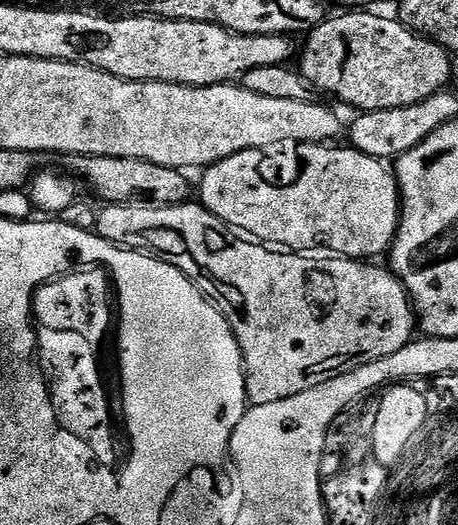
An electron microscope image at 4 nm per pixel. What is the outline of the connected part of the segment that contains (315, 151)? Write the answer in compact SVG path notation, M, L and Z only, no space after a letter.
M285 140L284 142L272 142L272 146L249 148L243 152L232 154L220 162L209 165L201 173L201 176L203 176L200 203L212 215L219 216L224 223L230 225L231 228L239 233L245 234L255 241L265 242L270 246L281 246L283 249L293 250L298 254L310 250L306 248L331 248L334 251L331 253L337 254L339 257L366 262L371 258L378 258L374 256L380 255L381 252L382 255L389 253L394 242L394 235L398 232L398 217L400 215L400 193L395 173L391 169L389 172L386 169L387 165L383 161L372 156L365 156L353 146L345 146L346 148L334 147L338 146L331 146L326 142L321 144L300 144L297 140Z

